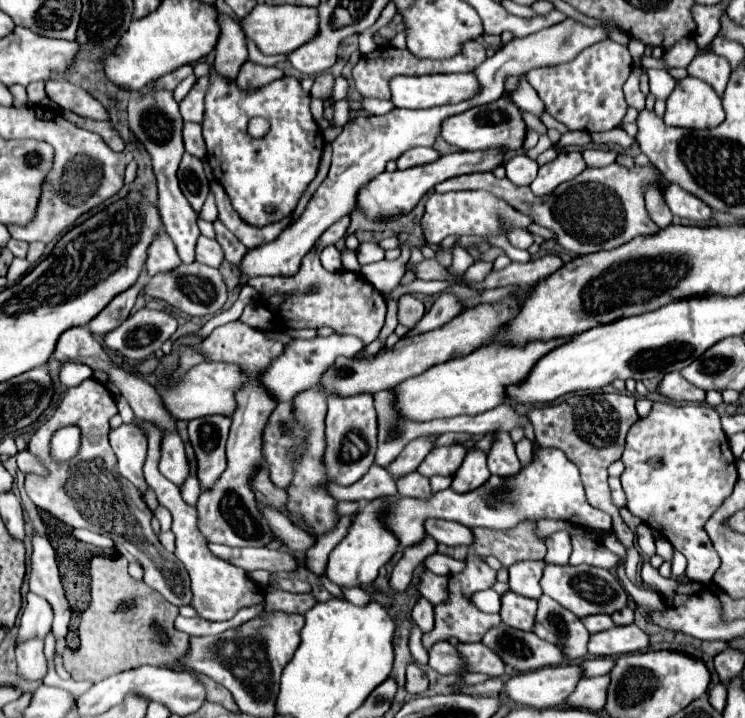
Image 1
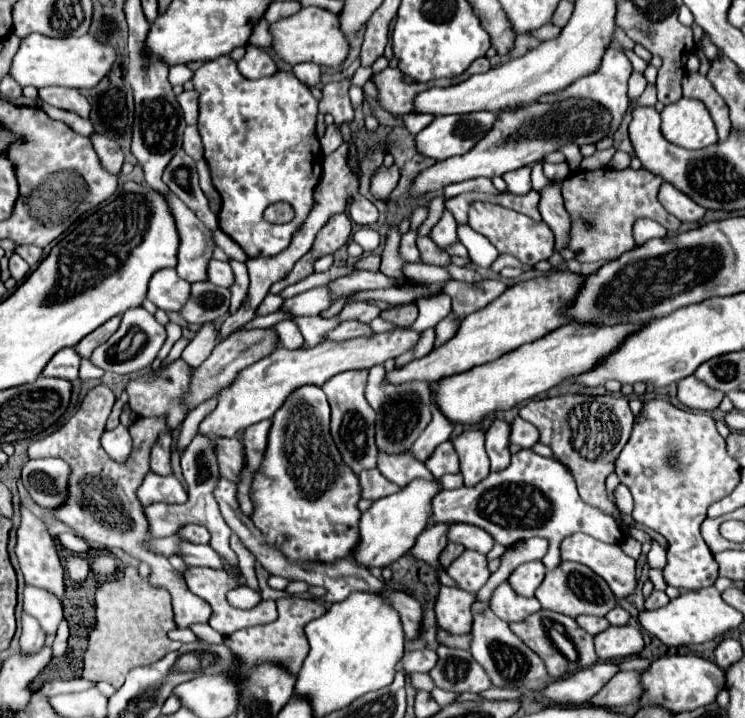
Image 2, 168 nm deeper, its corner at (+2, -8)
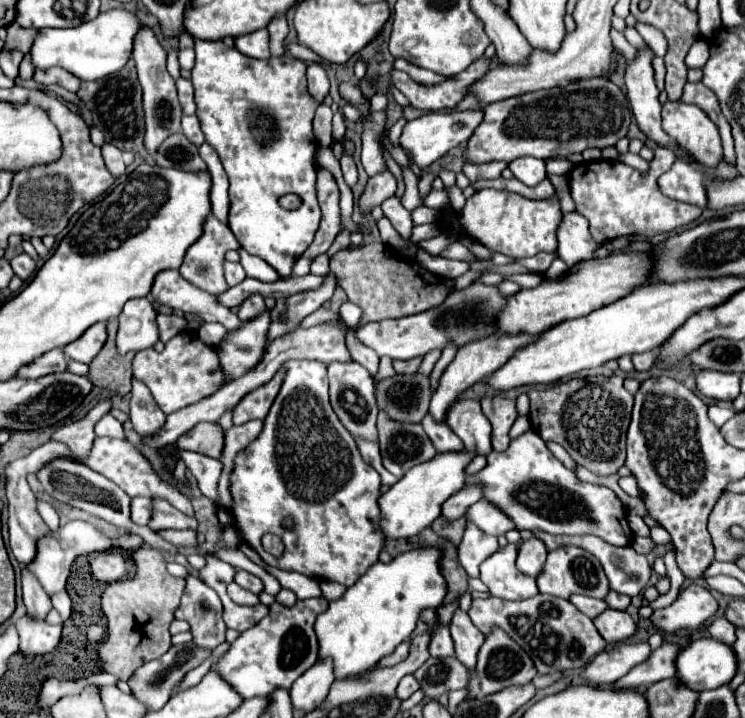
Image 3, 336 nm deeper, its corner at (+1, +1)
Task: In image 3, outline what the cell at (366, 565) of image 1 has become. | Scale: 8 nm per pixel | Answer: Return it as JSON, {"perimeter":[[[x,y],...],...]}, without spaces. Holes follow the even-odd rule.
{"perimeter":[[[470,451],[462,453],[438,453],[434,459],[412,467],[406,475],[394,483],[380,499],[380,517],[378,529],[384,533],[386,539],[410,539],[418,535],[422,529],[430,527],[434,519],[440,517],[442,503],[456,491],[464,487],[466,481],[466,465],[474,455]]]}

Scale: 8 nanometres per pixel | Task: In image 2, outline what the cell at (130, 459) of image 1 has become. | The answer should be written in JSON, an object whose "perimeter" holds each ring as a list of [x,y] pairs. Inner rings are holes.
{"perimeter":[[[117,426],[115,430],[105,430],[101,436],[103,450],[117,462],[125,462],[131,452],[131,436],[125,426]]]}

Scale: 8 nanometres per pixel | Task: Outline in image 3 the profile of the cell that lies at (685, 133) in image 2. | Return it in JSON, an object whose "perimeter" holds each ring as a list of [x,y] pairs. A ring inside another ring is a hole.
{"perimeter":[[[668,99],[662,105],[662,129],[706,167],[714,167],[722,159],[718,127],[692,103]]]}

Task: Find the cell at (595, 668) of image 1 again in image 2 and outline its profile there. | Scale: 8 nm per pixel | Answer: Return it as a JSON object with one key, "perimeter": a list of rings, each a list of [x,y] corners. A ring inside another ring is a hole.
{"perimeter":[[[633,656],[633,658],[625,658],[621,664],[621,670],[645,670],[649,668],[649,660],[647,658],[639,658],[639,656]]]}

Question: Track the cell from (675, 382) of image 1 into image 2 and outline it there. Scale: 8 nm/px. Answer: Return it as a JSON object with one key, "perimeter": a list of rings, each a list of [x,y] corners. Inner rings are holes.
{"perimeter":[[[687,376],[685,380],[679,382],[679,390],[677,390],[677,398],[687,404],[689,408],[697,408],[697,410],[715,410],[721,400],[725,398],[725,392],[709,388],[705,382],[697,380],[695,376]]]}

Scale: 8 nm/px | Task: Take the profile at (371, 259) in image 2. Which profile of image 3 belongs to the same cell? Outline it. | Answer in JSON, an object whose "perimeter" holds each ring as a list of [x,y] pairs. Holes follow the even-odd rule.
{"perimeter":[[[364,243],[354,249],[338,251],[330,259],[330,271],[334,271],[338,285],[346,291],[348,299],[364,311],[360,325],[394,317],[408,317],[434,309],[446,299],[450,287],[454,285],[454,279],[438,279],[424,267],[416,265],[412,259],[400,257],[384,243]]]}

